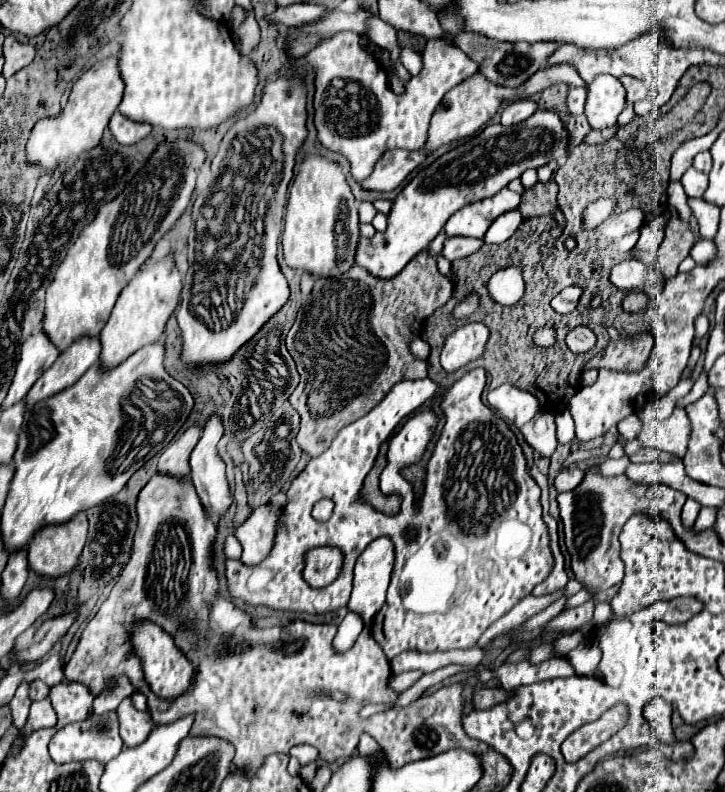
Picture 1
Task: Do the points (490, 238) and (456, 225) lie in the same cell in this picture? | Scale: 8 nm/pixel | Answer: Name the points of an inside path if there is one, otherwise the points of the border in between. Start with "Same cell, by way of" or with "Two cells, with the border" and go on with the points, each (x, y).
Two cells, with the border (484, 238), (495, 218), (509, 210), (518, 209)

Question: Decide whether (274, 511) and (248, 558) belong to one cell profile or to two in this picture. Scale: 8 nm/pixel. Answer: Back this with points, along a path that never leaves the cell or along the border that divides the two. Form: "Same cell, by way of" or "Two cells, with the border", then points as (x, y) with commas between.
Same cell, by way of (253, 534)

